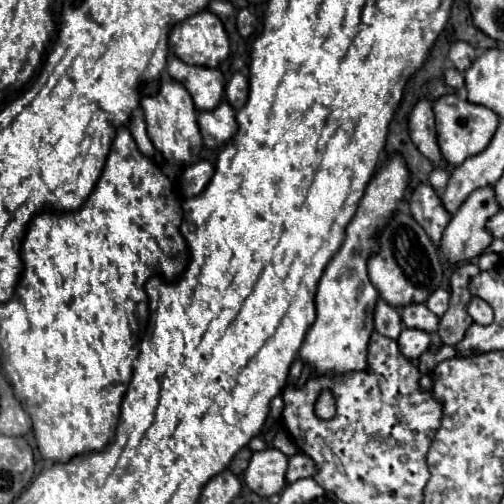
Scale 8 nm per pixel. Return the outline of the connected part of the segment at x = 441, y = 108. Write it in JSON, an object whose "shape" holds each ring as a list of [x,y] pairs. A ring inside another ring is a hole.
{"shape":[[[447,94],[441,96],[435,104],[433,104],[433,112],[435,112],[435,128],[437,128],[437,144],[441,148],[443,160],[449,166],[457,166],[461,162],[465,162],[469,156],[475,156],[479,152],[483,152],[483,148],[487,148],[487,144],[491,142],[499,118],[495,112],[491,112],[485,106],[479,104],[471,104],[467,100],[459,100],[455,94]]]}

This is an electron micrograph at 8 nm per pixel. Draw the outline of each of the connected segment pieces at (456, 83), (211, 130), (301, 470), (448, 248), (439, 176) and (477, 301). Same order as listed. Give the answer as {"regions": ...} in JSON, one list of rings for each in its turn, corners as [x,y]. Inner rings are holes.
{"regions":[[[[449,68],[449,70],[445,70],[445,82],[451,88],[461,88],[465,80],[463,80],[463,74],[457,68]]],[[[221,102],[215,110],[199,112],[197,122],[199,122],[199,130],[207,148],[225,144],[237,132],[235,112],[227,102]]],[[[297,452],[295,456],[289,458],[287,482],[293,482],[297,478],[307,478],[307,476],[315,476],[315,462],[307,454]]],[[[491,186],[475,190],[465,202],[463,206],[457,210],[457,214],[451,216],[445,232],[443,232],[443,240],[439,244],[439,252],[443,254],[443,258],[449,264],[459,264],[459,262],[467,262],[471,258],[477,258],[479,254],[483,254],[483,250],[489,246],[489,242],[493,240],[493,236],[485,230],[485,222],[487,218],[491,218],[495,212],[499,212],[499,206],[495,202],[495,192]]],[[[437,166],[431,176],[429,176],[429,184],[437,190],[437,192],[443,192],[445,186],[447,186],[447,180],[449,180],[449,170],[447,168],[441,168]]],[[[473,296],[471,298],[471,304],[467,304],[467,314],[477,322],[477,324],[491,324],[493,320],[493,312],[491,312],[491,306],[479,298],[479,296]]]]}

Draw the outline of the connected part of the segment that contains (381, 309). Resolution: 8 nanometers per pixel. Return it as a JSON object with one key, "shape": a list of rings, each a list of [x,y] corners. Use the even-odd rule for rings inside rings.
{"shape":[[[379,298],[377,306],[375,306],[375,314],[373,314],[373,320],[375,320],[375,330],[387,338],[393,338],[397,340],[401,330],[403,330],[403,322],[401,322],[401,316],[399,316],[399,310],[389,306],[385,300]]]}

